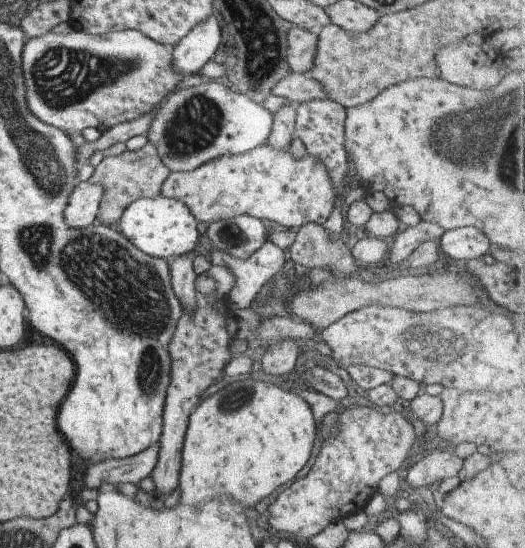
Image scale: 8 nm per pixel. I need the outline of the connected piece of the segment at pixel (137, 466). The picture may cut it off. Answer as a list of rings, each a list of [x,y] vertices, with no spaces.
[[[159,441],[146,447],[140,453],[126,459],[105,459],[89,464],[85,475],[85,485],[88,488],[102,487],[104,483],[119,484],[140,482],[149,477],[156,467],[160,449]]]

